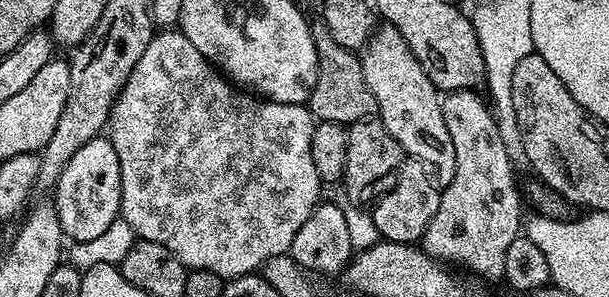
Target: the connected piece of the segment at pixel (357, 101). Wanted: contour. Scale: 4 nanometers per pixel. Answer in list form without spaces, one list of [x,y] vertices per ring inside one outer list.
[[[313,21],[311,28],[314,48],[318,52],[318,80],[310,92],[306,105],[313,119],[316,122],[337,122],[349,127],[363,118],[373,117],[377,113],[376,97],[374,92],[370,92],[370,84],[366,84],[361,59],[331,38],[324,21]]]

